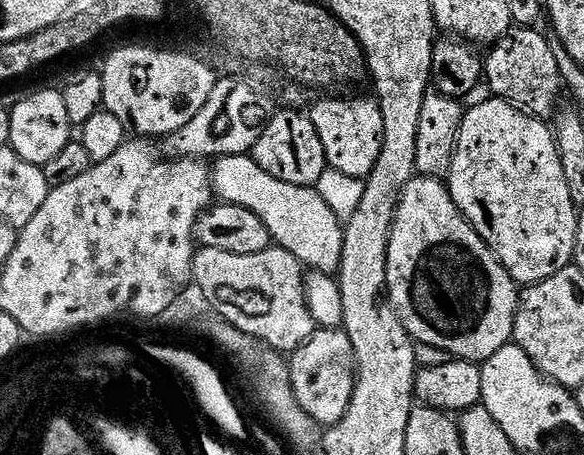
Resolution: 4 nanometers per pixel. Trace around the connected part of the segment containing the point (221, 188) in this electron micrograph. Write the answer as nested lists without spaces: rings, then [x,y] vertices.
[[[219,157],[210,169],[210,188],[219,202],[248,207],[268,227],[273,244],[287,249],[311,270],[337,274],[342,258],[343,222],[320,199],[317,188],[281,181],[257,165],[253,157]]]

